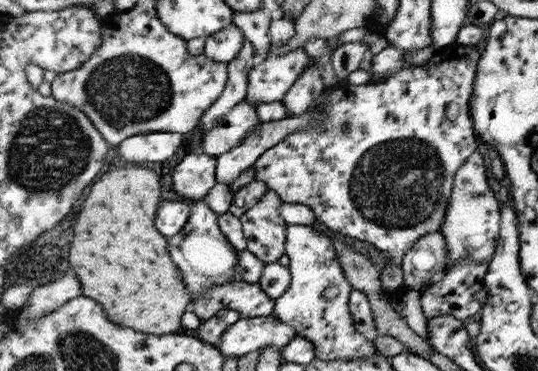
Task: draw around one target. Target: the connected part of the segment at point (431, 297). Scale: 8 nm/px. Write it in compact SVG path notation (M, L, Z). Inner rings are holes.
M467 259L454 264L442 274L441 278L428 285L421 294L420 303L425 317L429 320L444 314L454 315L456 319L466 319L481 311L481 303L476 299L476 291L484 285L485 273L489 263L473 262Z

